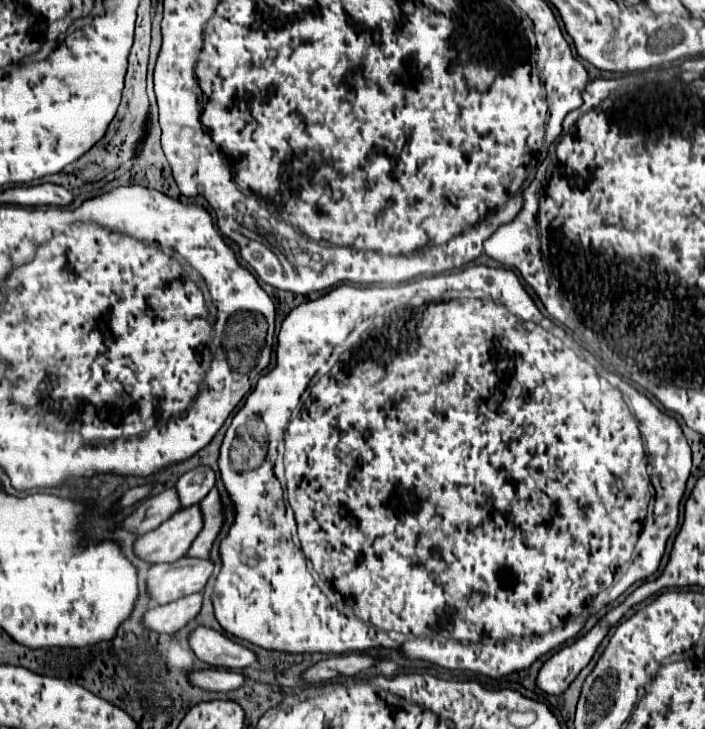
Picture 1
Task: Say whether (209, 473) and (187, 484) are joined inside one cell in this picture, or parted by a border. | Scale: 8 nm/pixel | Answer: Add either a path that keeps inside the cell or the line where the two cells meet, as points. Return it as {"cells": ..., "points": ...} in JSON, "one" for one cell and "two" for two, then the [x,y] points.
{"cells":"one","points":[[191,474]]}

